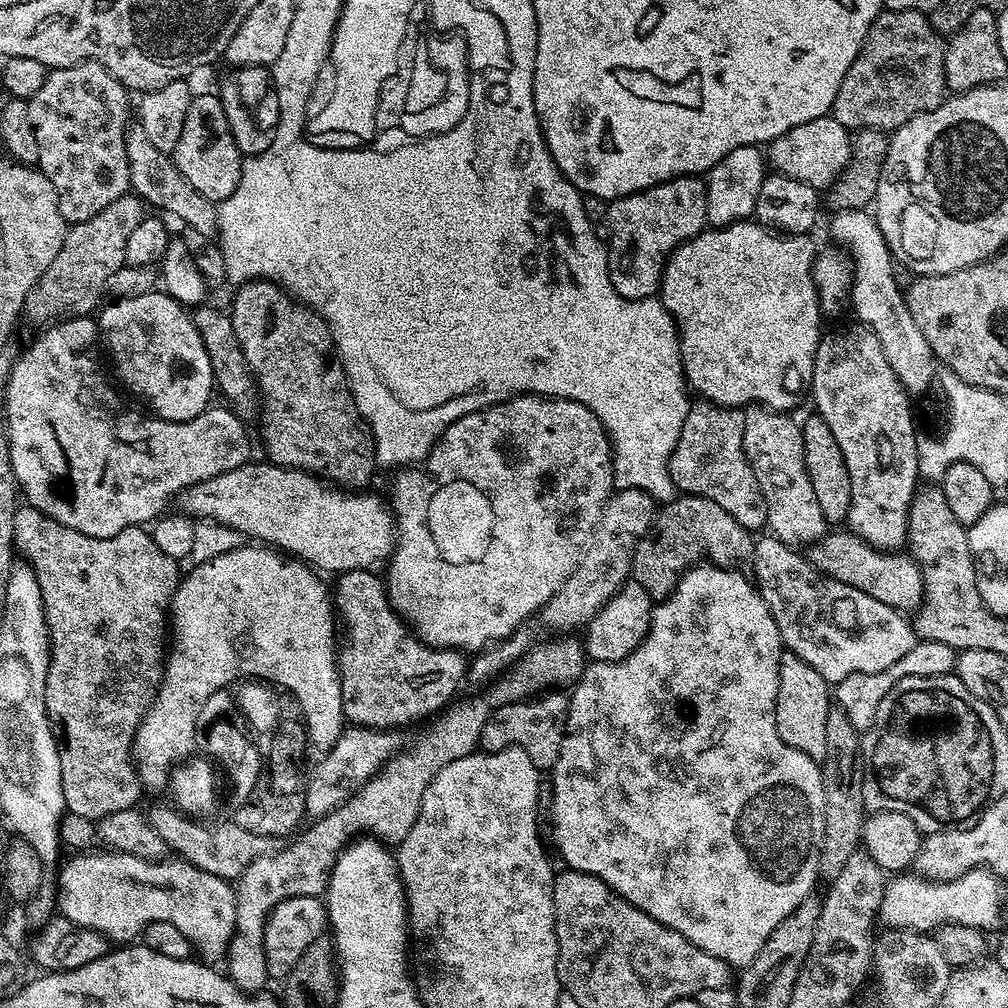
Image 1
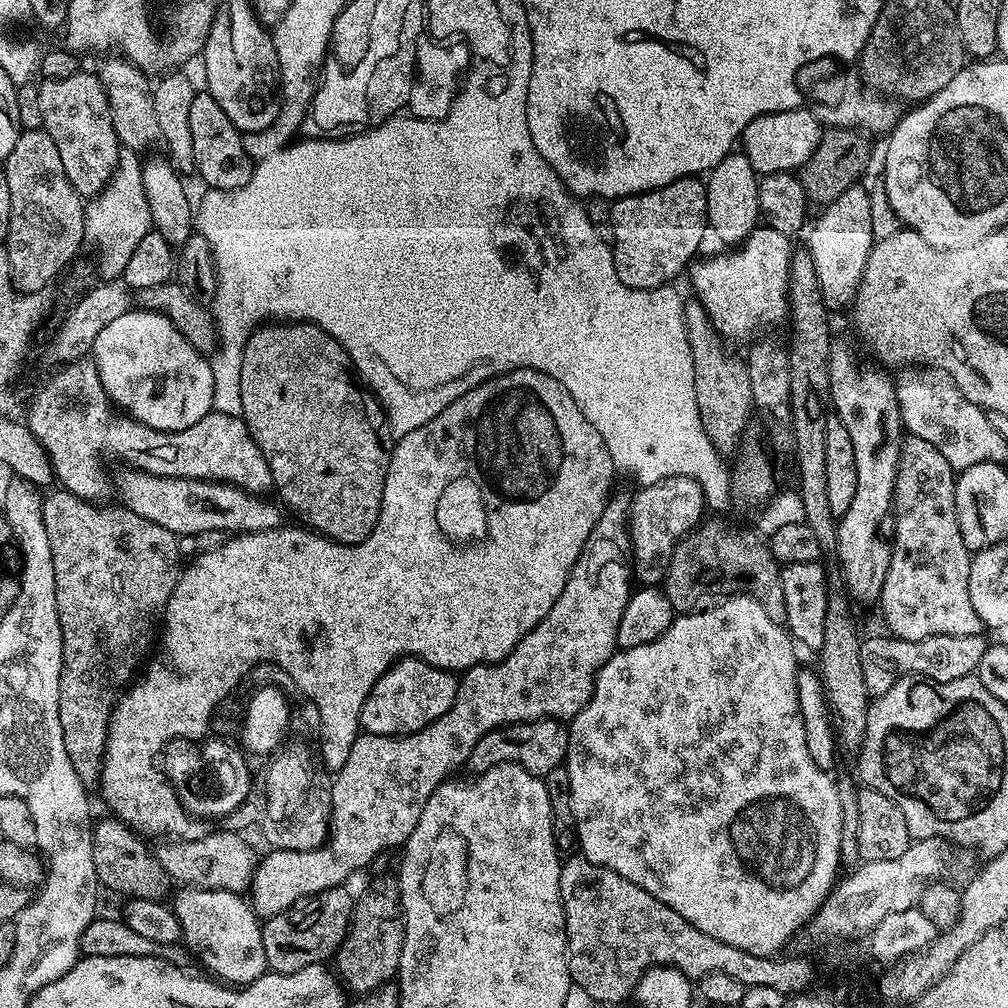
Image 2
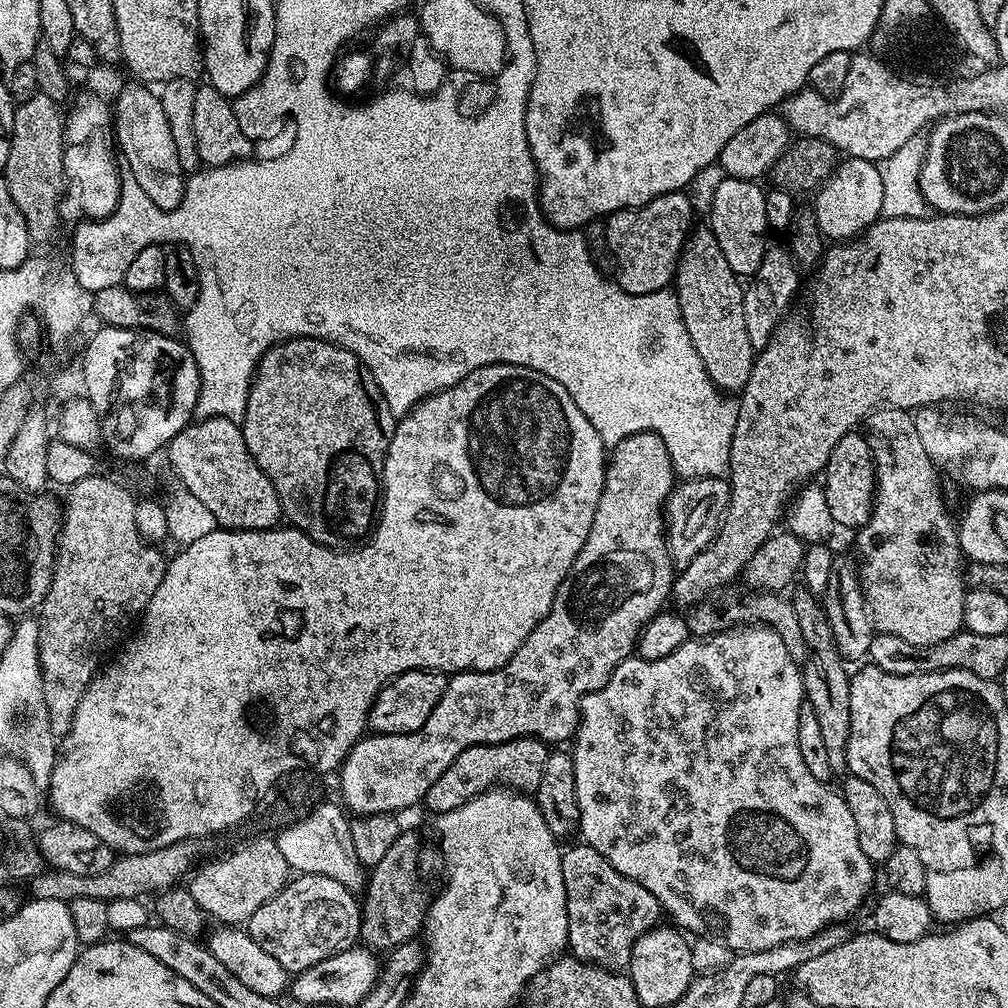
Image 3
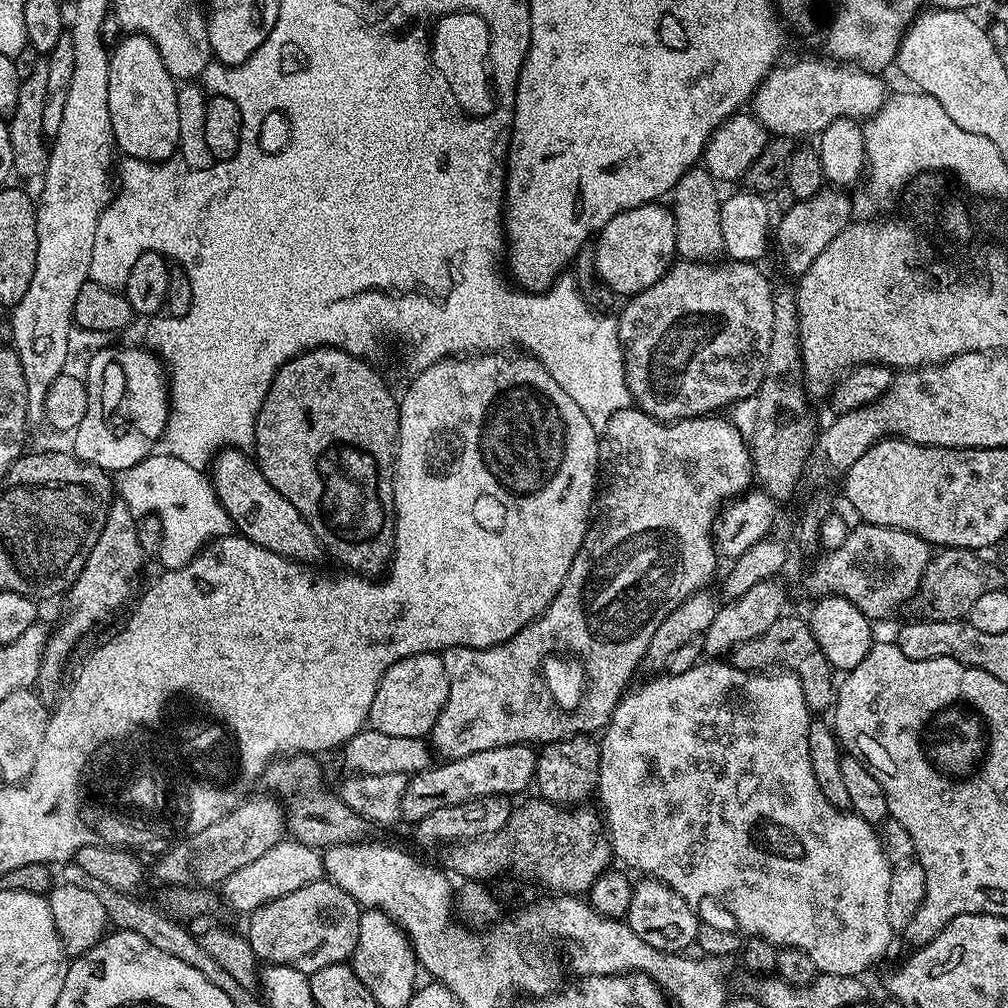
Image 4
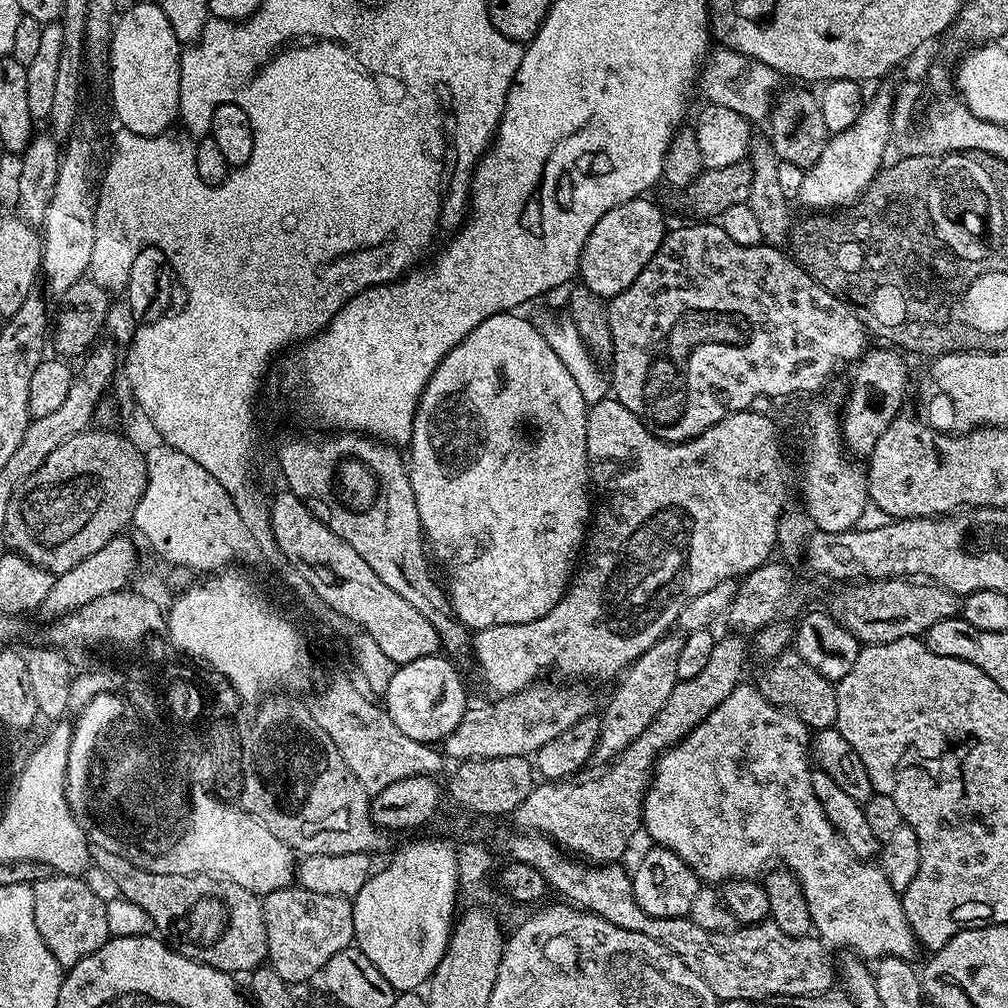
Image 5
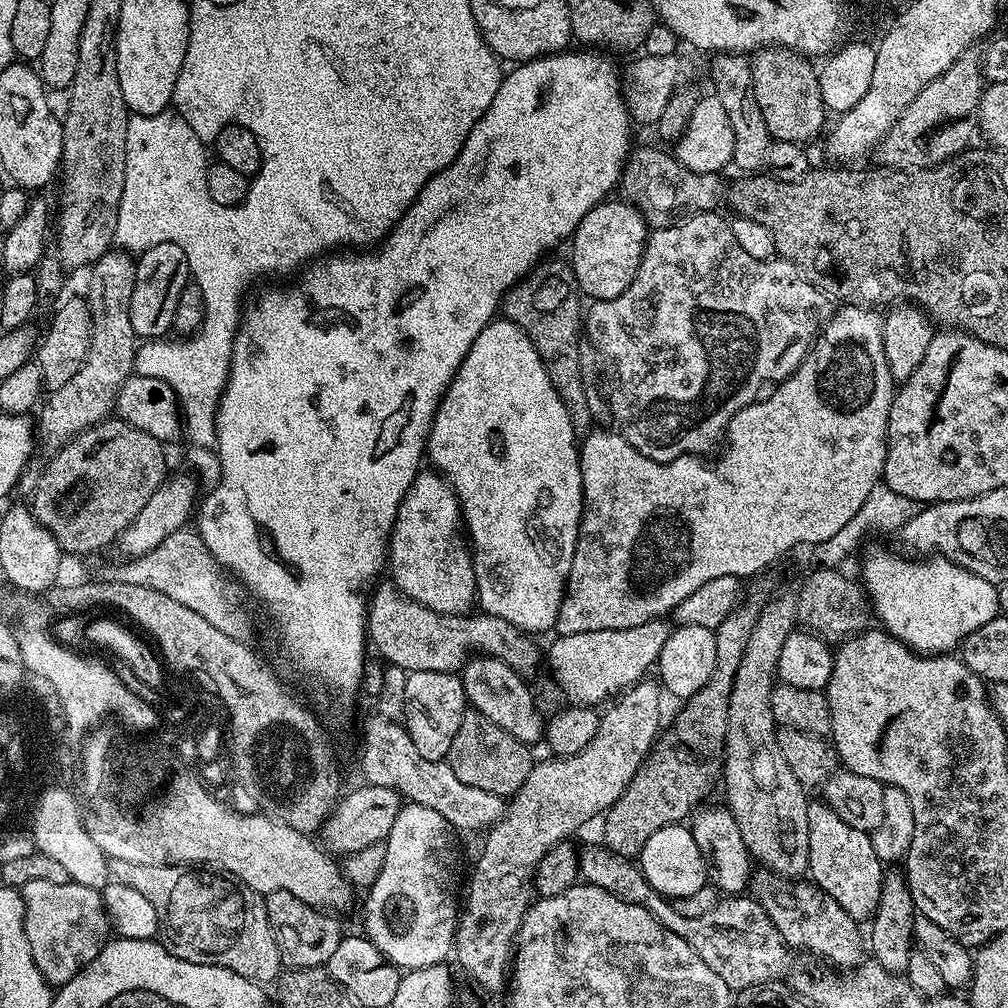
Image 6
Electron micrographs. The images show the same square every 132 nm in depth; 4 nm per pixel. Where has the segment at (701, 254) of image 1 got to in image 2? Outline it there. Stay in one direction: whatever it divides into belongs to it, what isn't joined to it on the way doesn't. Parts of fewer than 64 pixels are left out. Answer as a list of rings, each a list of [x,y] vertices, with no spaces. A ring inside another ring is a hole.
[[[757,230],[735,250],[724,250],[721,256],[712,256],[709,260],[697,259],[691,265],[695,299],[704,307],[721,336],[729,341],[748,340],[759,328],[789,319],[788,275],[794,255],[792,244],[793,241],[782,234]]]

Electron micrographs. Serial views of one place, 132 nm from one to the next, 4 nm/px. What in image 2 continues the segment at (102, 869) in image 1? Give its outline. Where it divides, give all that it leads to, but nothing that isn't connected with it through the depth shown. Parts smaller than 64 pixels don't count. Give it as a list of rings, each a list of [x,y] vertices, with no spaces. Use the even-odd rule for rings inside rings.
[[[187,886],[179,891],[170,907],[180,920],[183,943],[188,943],[189,950],[213,972],[209,973],[217,981],[243,986],[269,971],[266,950],[262,950],[261,921],[241,893]]]

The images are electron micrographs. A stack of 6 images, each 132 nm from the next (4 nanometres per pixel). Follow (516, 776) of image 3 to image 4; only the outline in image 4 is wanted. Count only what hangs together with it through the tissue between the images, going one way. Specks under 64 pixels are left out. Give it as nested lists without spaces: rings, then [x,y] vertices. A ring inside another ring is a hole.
[[[511,744],[478,750],[478,754],[466,754],[466,758],[433,763],[409,779],[400,815],[405,821],[415,822],[426,818],[426,814],[434,814],[434,810],[446,810],[483,796],[515,797],[515,792],[533,787],[537,755],[537,749],[531,744]]]

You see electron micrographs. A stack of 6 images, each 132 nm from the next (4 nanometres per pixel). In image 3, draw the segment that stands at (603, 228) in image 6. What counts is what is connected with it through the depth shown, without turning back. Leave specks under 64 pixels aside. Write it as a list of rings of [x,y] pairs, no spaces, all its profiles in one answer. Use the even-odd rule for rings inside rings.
[[[683,191],[667,192],[646,202],[640,208],[623,208],[620,212],[614,212],[607,217],[606,247],[611,252],[615,264],[614,280],[622,290],[626,290],[632,296],[648,296],[673,283],[680,252],[684,249],[684,241],[687,240],[694,224],[692,204],[684,195]]]

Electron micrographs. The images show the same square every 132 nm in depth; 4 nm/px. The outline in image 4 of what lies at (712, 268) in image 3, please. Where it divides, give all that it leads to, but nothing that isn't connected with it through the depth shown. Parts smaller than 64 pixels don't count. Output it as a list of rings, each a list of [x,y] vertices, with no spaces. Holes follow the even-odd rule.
[[[697,166],[682,174],[670,193],[670,207],[676,231],[676,256],[682,260],[708,262],[724,252],[722,242],[722,195],[718,182],[708,173],[708,169]]]

